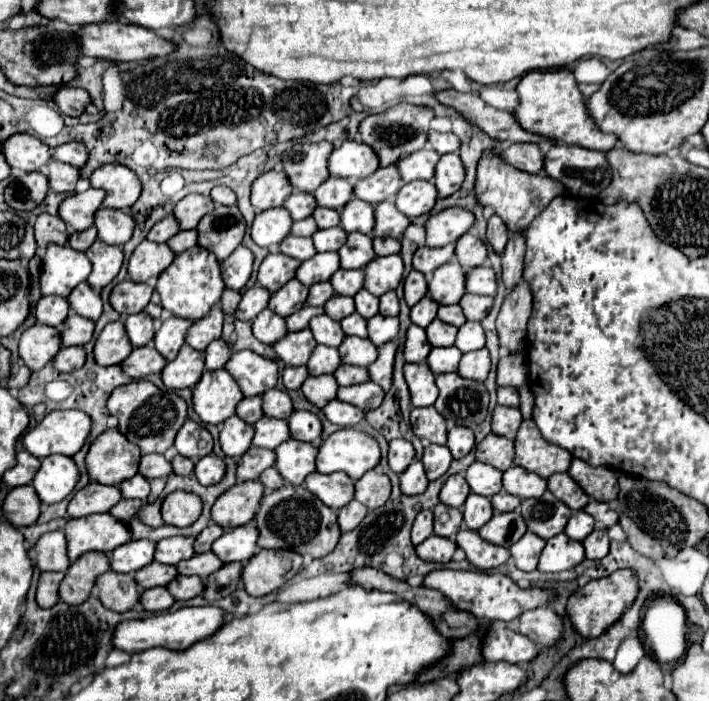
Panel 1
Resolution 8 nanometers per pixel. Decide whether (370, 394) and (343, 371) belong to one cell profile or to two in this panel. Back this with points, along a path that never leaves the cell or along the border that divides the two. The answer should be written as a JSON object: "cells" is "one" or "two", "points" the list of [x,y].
{"cells":"two","points":[[339,387],[355,386],[356,384],[363,384],[364,382],[370,381]]}

